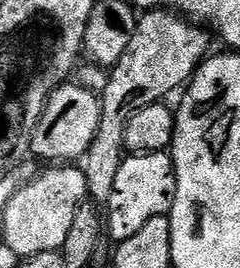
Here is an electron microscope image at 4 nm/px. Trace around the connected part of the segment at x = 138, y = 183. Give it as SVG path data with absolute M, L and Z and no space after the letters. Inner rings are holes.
M169 151L127 155L116 174L110 203L104 208L104 228L109 239L111 236L114 242L127 240L152 218L169 216L177 189L174 158Z

